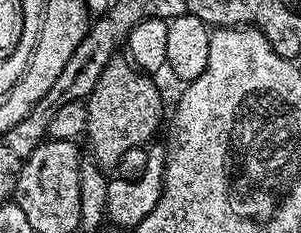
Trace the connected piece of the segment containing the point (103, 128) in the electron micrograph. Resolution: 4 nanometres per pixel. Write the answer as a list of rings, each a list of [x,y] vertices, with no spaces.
[[[114,57],[106,69],[102,69],[102,77],[98,77],[98,85],[94,85],[88,94],[88,126],[86,139],[91,158],[97,165],[111,169],[127,151],[148,143],[156,135],[160,127],[160,118],[164,115],[164,99],[156,88],[151,74],[145,73],[133,65],[127,58]]]

